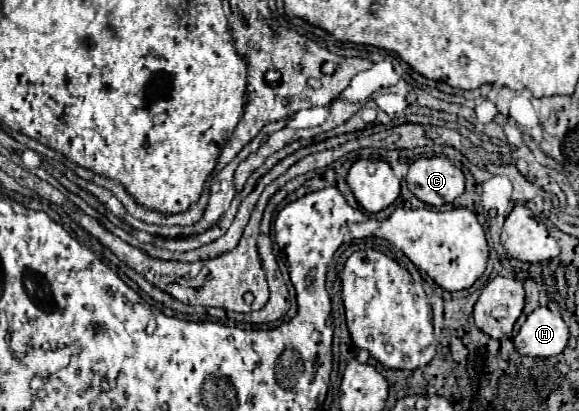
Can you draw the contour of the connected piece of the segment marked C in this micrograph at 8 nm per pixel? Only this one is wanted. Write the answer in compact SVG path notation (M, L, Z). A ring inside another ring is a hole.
M446 156L420 158L410 166L406 184L424 204L442 206L464 192L464 174Z

